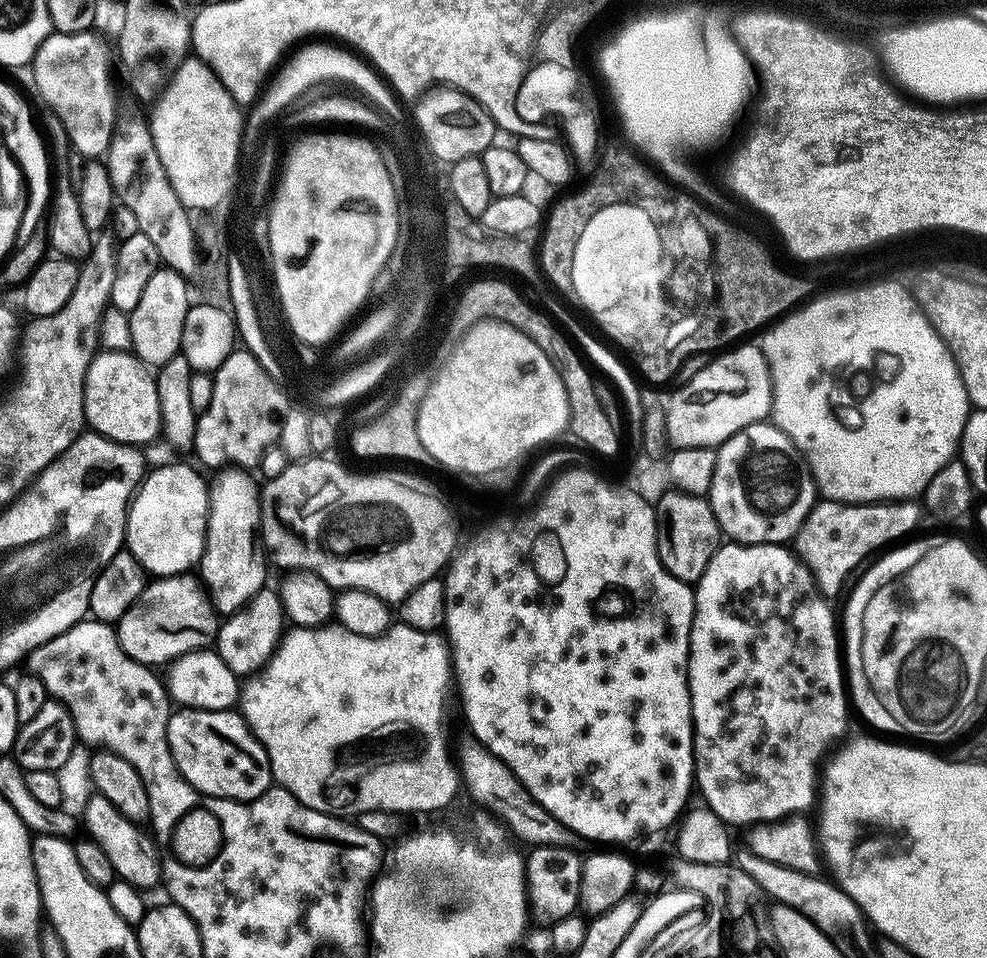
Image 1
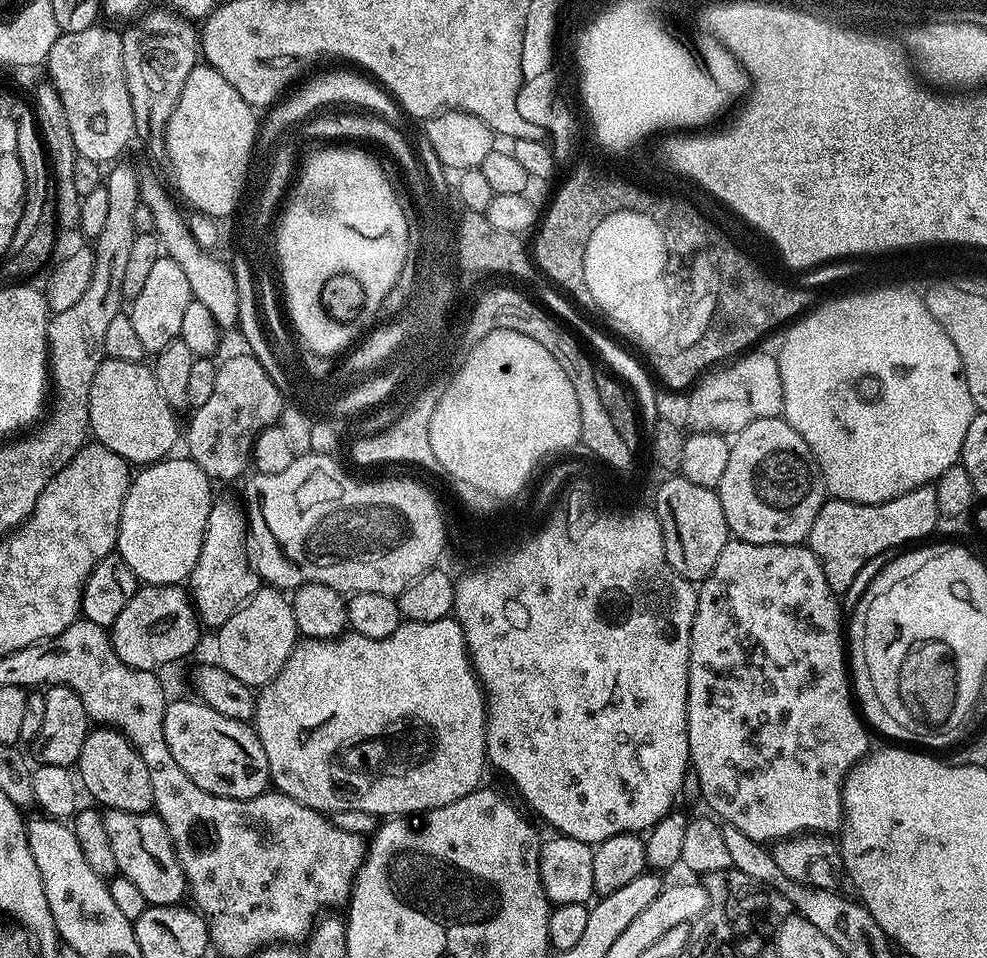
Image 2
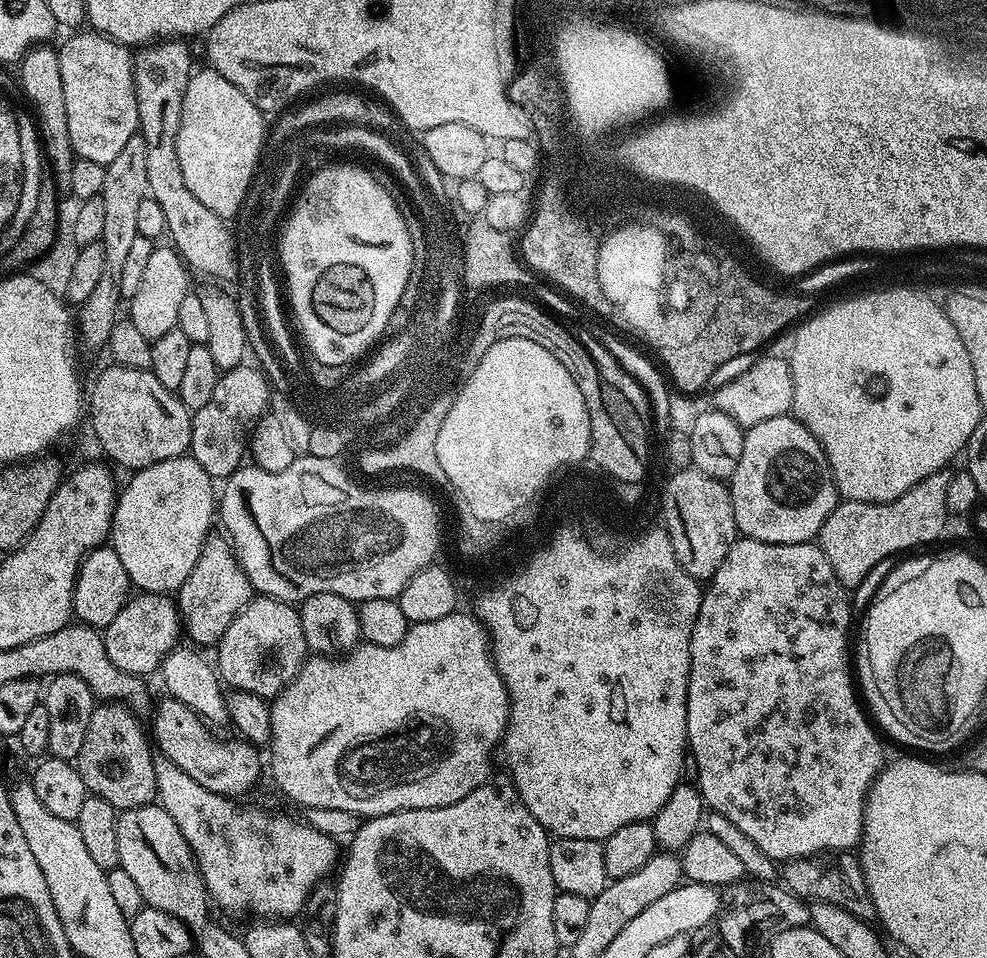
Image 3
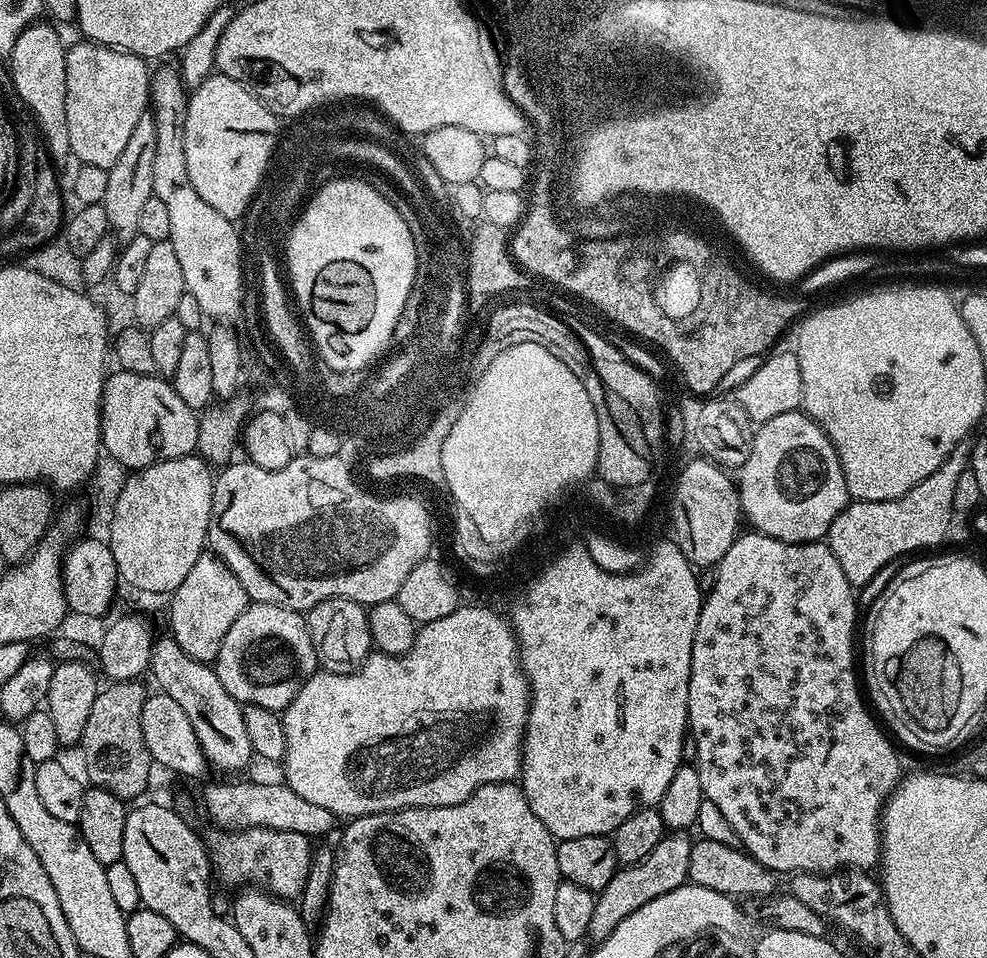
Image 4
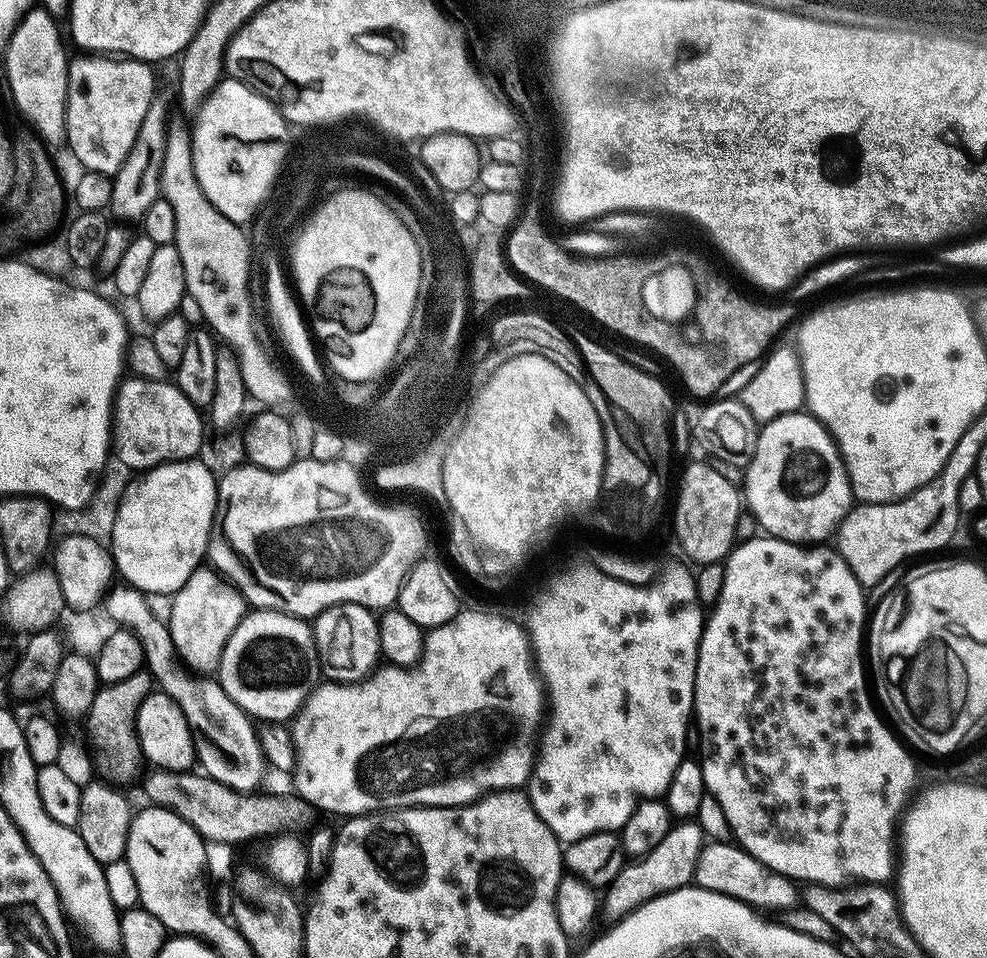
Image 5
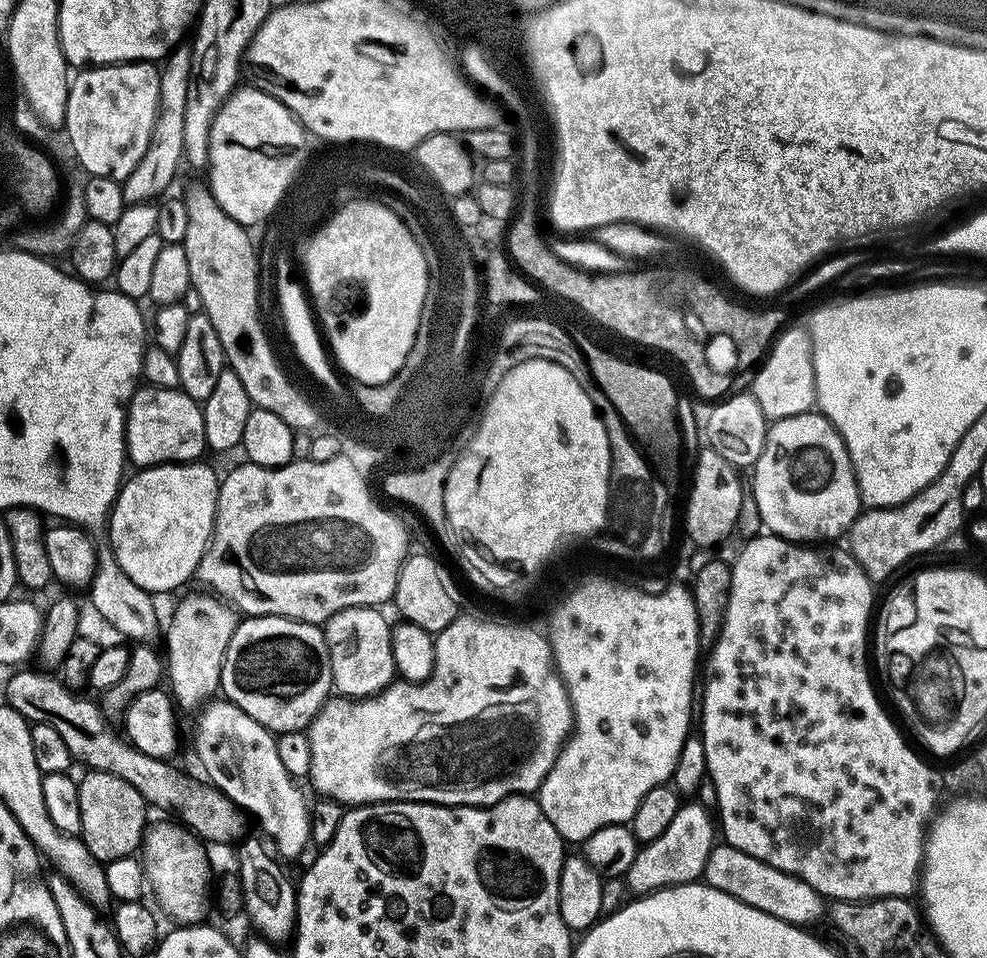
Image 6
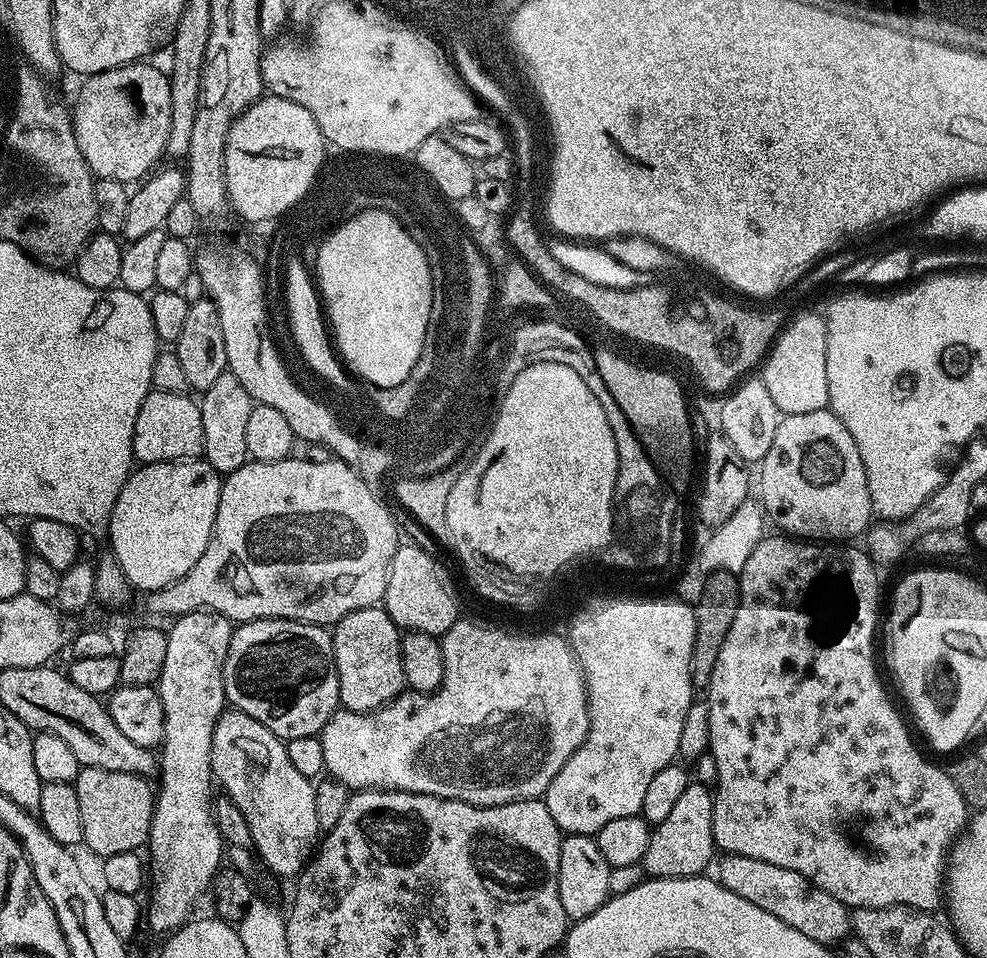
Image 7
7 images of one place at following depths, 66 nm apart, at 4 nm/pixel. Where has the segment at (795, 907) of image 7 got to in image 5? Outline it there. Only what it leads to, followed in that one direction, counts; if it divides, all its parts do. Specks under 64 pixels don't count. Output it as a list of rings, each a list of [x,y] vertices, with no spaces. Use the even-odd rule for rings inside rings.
[[[708,842],[698,856],[695,887],[740,900],[757,910],[792,908],[798,904],[798,888],[787,876],[765,868],[735,842]]]

